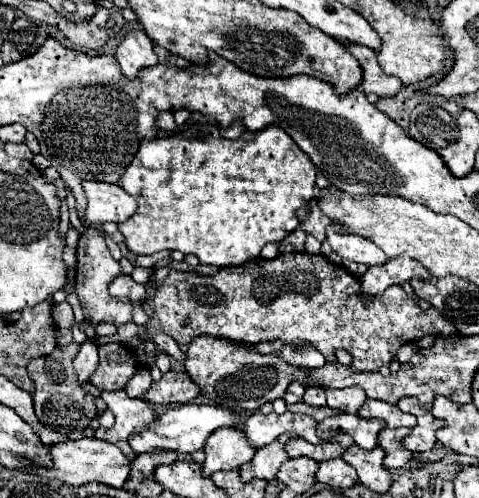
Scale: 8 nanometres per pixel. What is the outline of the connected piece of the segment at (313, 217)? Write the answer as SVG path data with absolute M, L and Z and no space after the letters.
M318 197L311 199L309 202L309 210L307 210L307 214L305 214L305 218L303 218L303 230L306 234L311 236L316 236L316 232L325 232L325 236L323 236L323 240L326 239L326 229L328 226L332 224L332 220L323 214L321 209L319 208L317 202Z

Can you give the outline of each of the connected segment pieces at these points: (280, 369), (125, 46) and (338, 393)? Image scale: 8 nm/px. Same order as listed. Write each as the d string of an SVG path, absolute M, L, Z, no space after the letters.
M197 336L191 340L185 358L185 370L207 402L245 412L259 410L261 404L281 398L291 380L301 380L307 384L301 368L283 362L279 356L245 350L215 336Z
M143 30L129 32L123 42L115 50L115 58L121 66L121 72L127 78L137 76L137 72L145 66L157 64L157 54L153 52L153 42Z
M349 386L349 388L325 388L327 394L327 406L333 410L341 410L341 412L351 412L355 414L363 402L367 400L365 390L357 388L357 386Z

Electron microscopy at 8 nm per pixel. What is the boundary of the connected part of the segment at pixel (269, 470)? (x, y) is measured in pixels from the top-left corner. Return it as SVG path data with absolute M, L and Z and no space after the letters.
M273 440L271 444L259 448L253 456L253 460L249 460L247 464L243 464L239 468L241 480L243 482L251 482L255 478L259 480L273 480L275 474L279 472L279 466L287 460L287 454L283 450L283 442Z

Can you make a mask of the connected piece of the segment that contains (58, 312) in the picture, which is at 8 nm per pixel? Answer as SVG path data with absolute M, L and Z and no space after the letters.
M59 302L53 306L53 320L57 328L71 328L75 324L73 308L67 302Z

